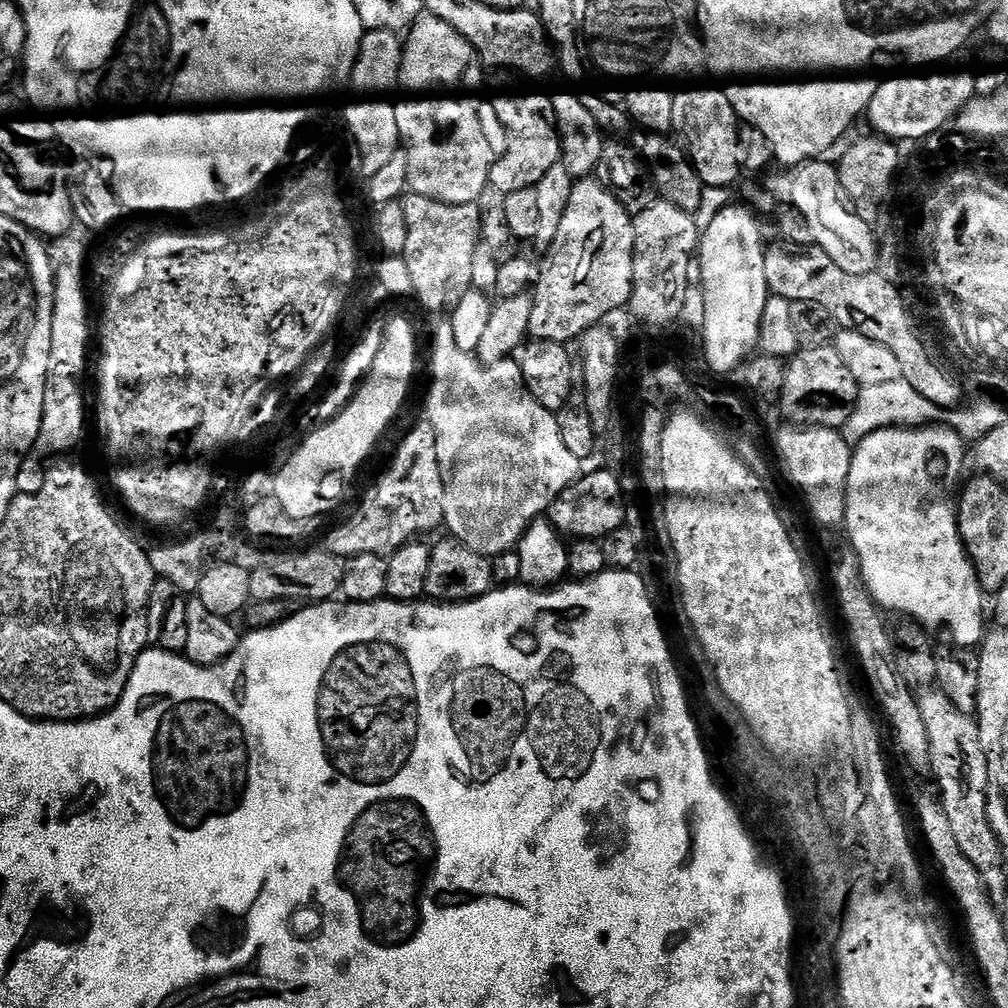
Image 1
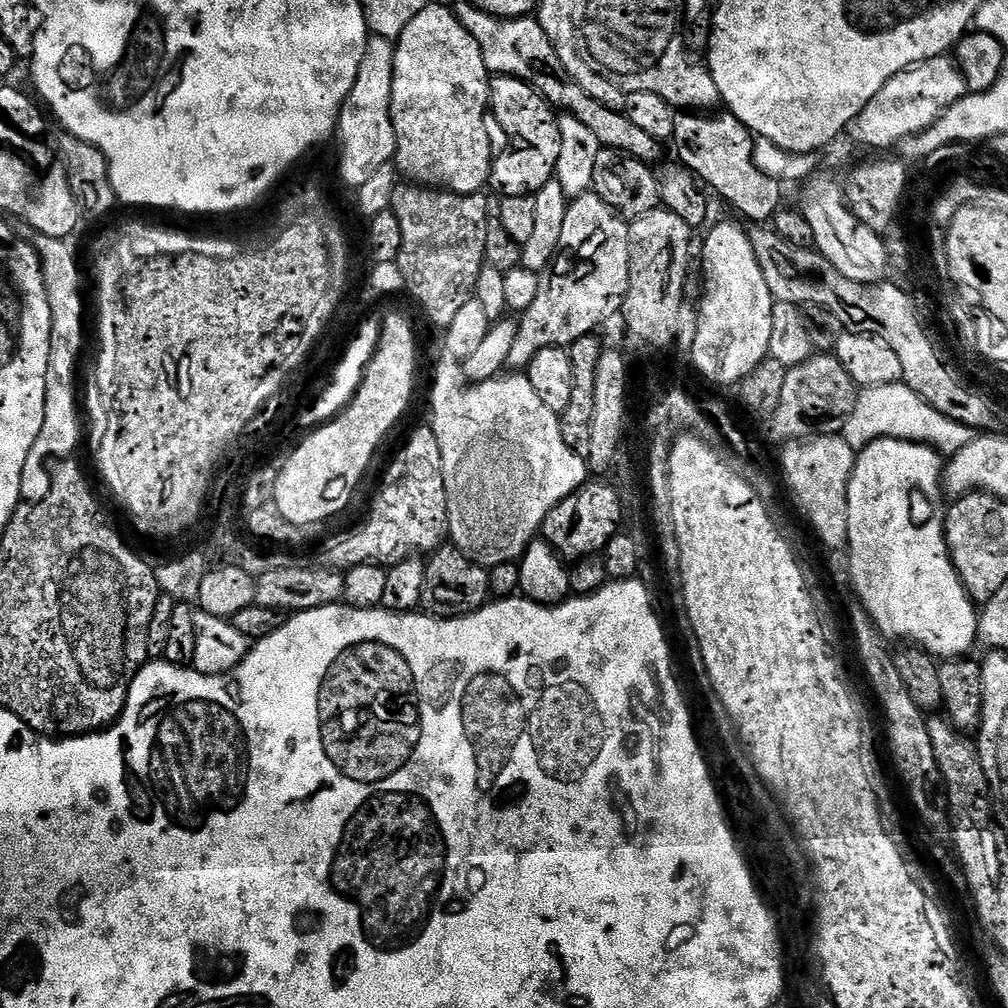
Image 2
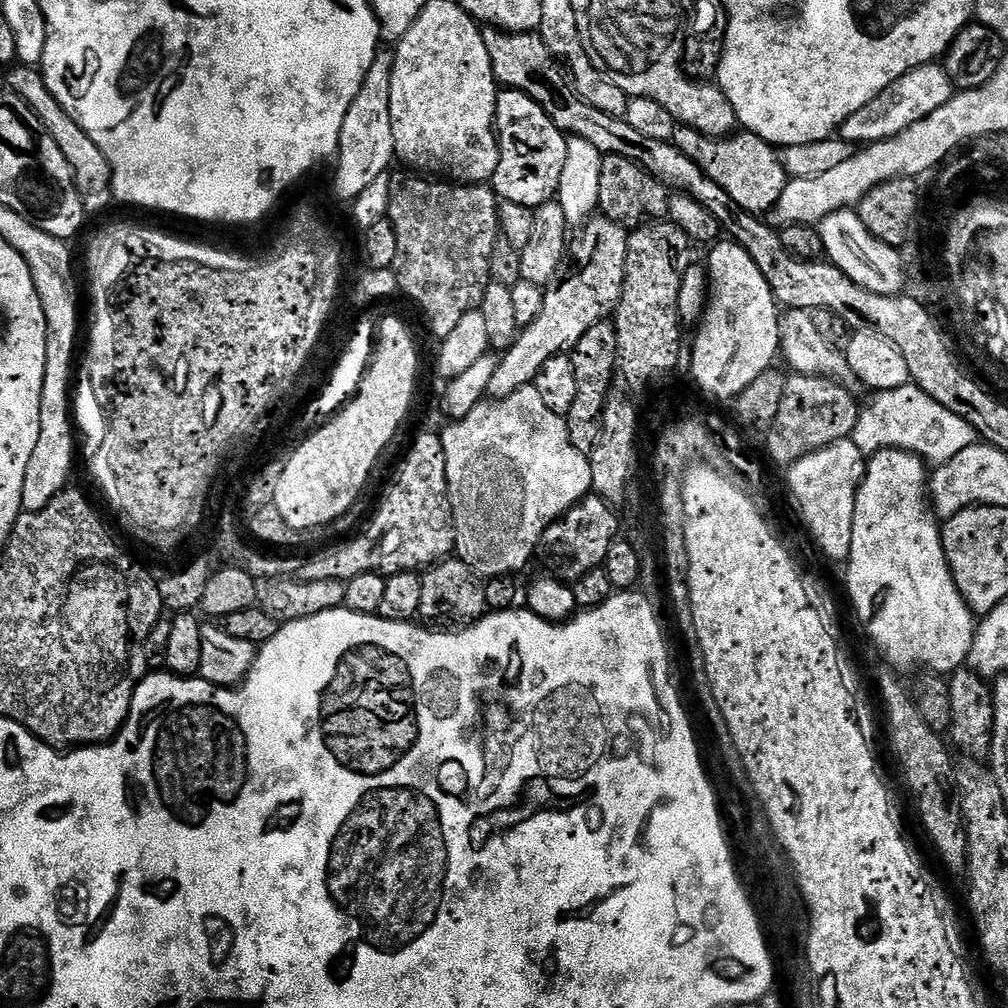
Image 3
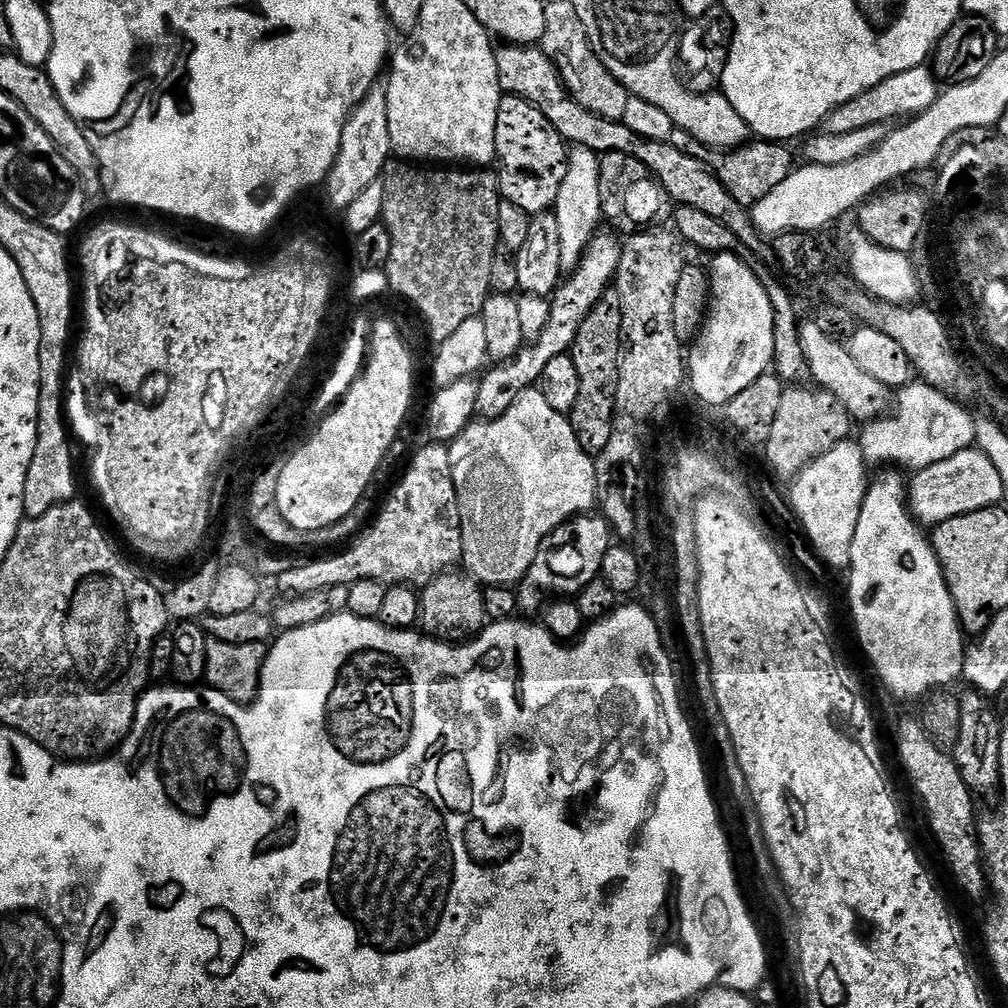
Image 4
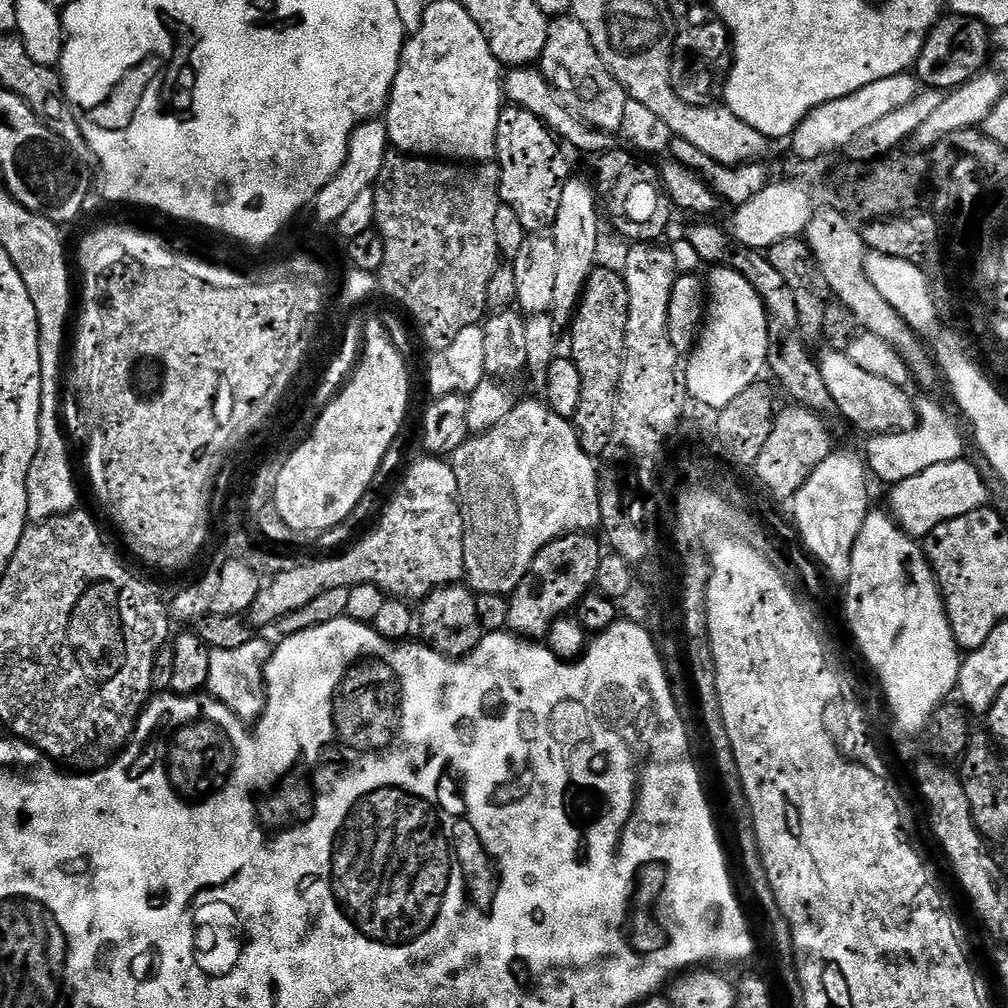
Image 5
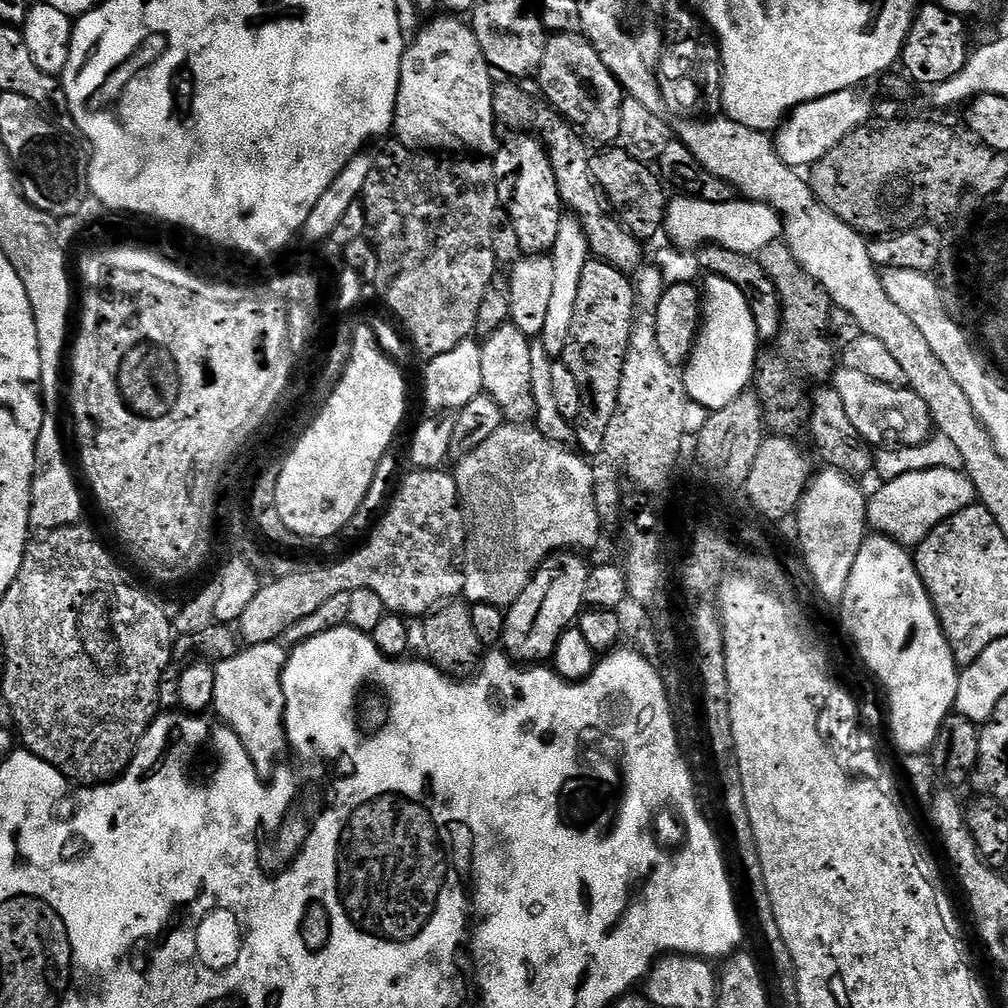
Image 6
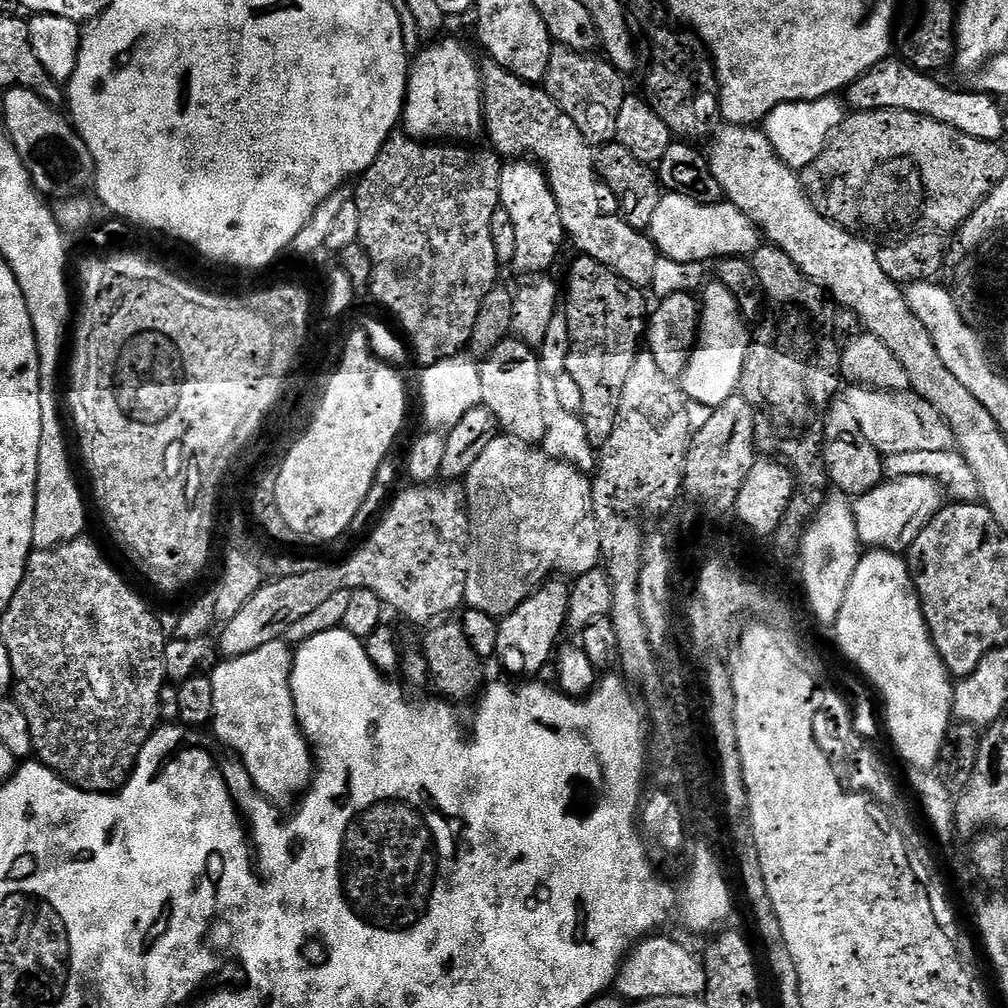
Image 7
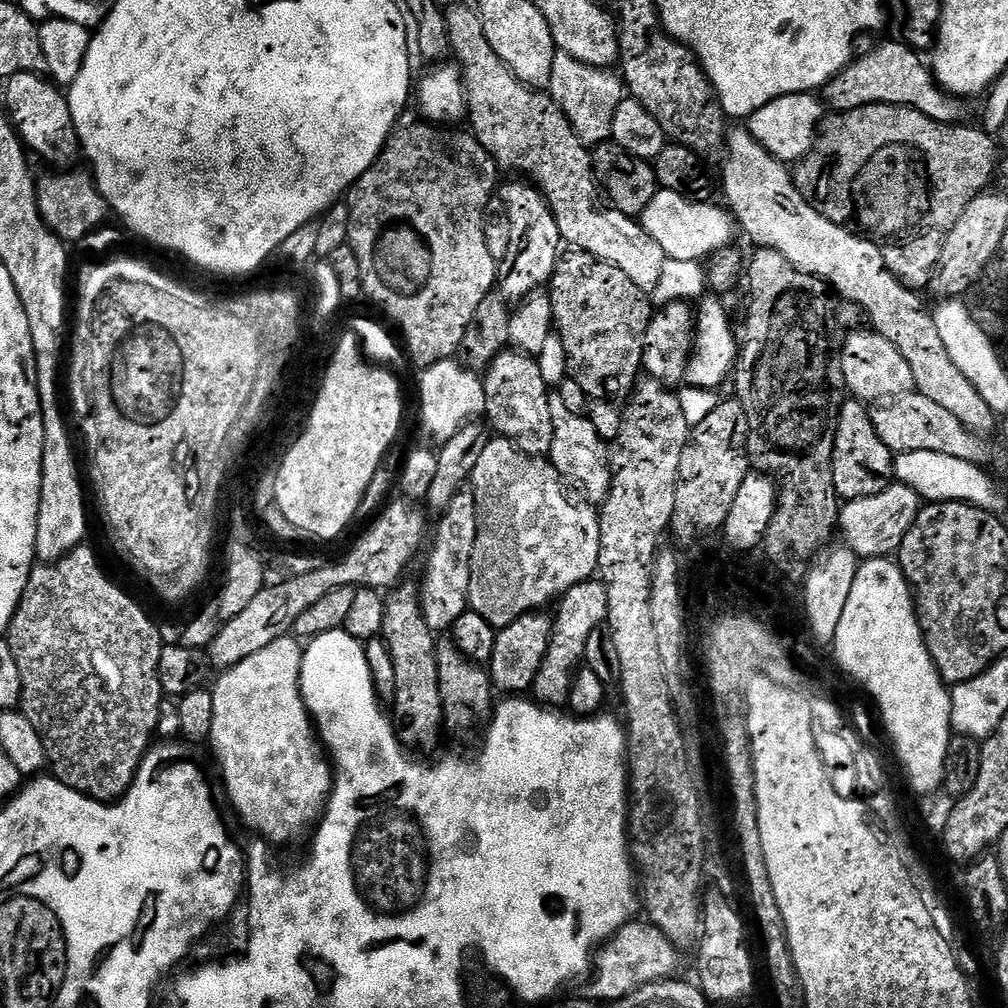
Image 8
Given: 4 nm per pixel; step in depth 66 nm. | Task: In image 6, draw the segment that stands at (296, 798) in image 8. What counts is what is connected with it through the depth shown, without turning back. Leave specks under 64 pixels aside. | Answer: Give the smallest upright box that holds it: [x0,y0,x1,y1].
[212,642,289,774]

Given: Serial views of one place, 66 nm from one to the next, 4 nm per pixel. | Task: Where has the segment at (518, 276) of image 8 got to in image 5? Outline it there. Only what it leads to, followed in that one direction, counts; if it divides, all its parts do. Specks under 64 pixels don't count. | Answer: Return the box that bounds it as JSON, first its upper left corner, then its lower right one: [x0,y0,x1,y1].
[496,106,570,234]

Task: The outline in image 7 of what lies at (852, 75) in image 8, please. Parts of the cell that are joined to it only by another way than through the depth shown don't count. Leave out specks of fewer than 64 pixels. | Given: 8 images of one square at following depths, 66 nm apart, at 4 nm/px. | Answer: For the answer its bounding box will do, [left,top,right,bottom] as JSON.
[846,58,1004,142]

